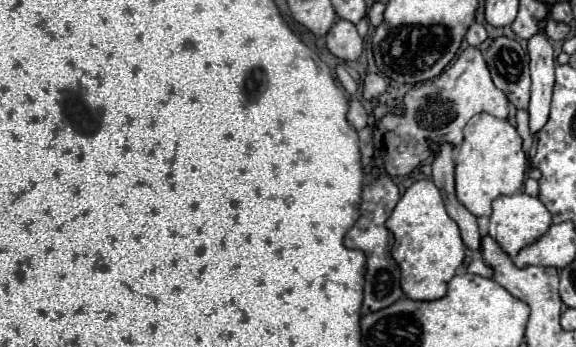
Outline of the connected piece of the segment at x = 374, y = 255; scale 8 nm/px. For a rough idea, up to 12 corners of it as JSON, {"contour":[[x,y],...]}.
{"contour":[[388,175],[364,187],[344,237],[366,255],[362,315],[396,303],[400,267],[386,227],[400,191]]}

